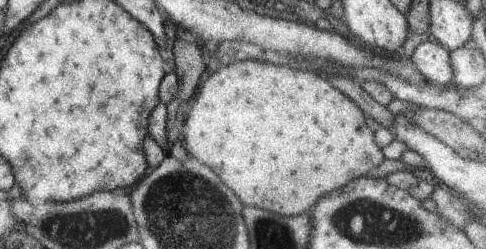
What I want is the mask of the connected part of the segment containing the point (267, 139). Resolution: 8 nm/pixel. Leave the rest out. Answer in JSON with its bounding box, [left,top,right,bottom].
[182,61,385,216]

